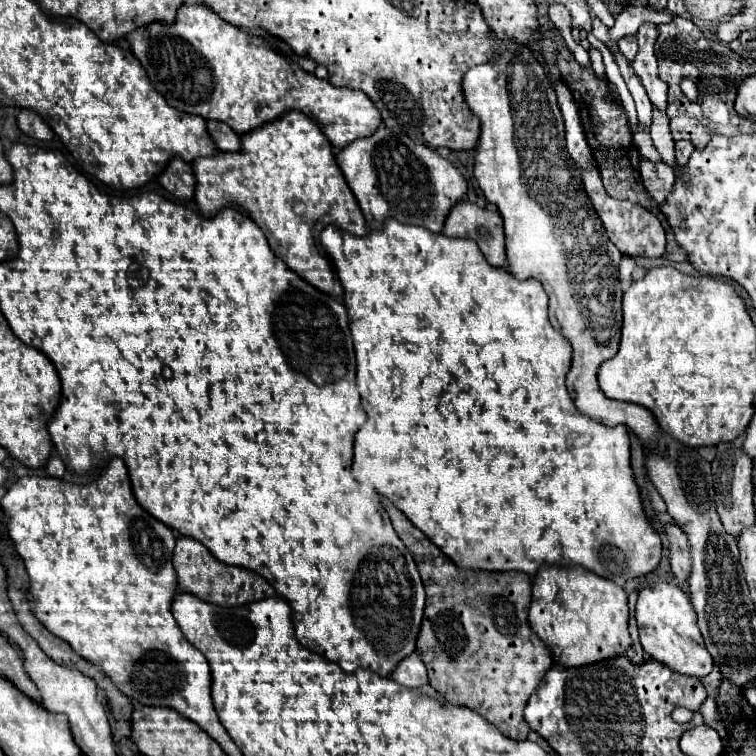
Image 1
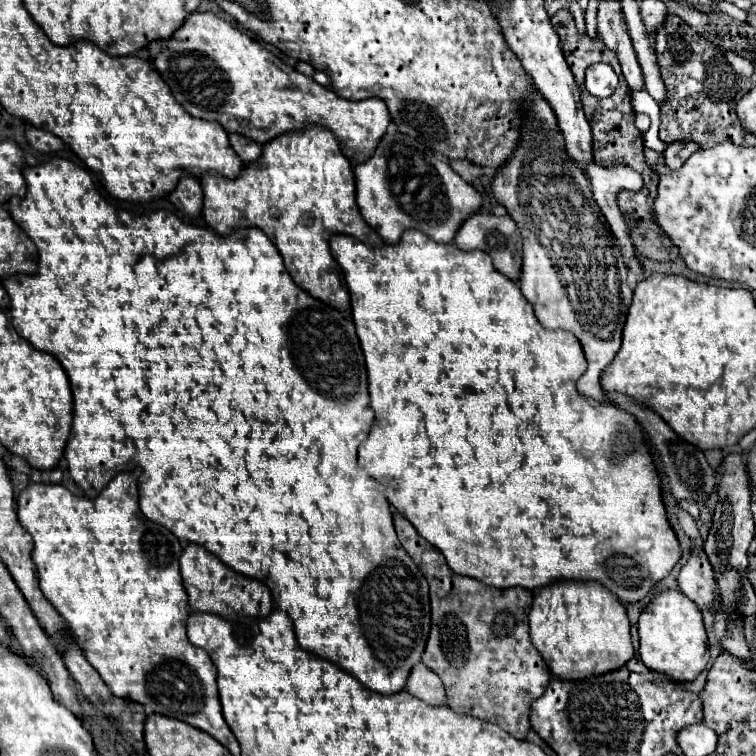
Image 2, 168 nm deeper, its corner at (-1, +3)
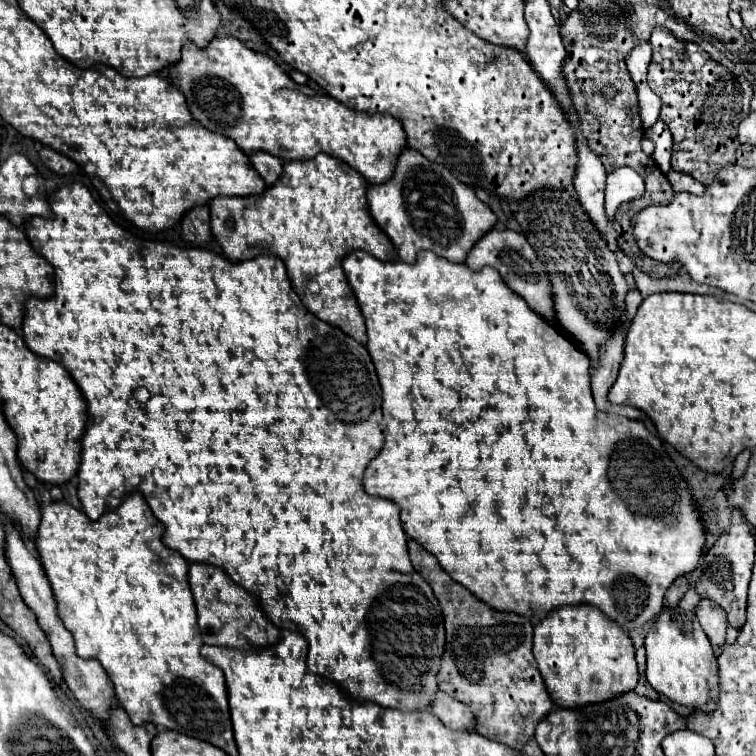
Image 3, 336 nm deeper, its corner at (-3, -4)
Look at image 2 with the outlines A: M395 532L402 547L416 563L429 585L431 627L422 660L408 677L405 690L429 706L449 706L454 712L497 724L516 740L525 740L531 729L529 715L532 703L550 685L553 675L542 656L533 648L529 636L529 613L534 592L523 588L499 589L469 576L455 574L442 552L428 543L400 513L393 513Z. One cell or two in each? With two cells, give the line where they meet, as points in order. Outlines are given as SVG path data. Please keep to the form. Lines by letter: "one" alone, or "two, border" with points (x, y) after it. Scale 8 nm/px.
A: two, border (421, 660), (443, 683), (447, 705)

